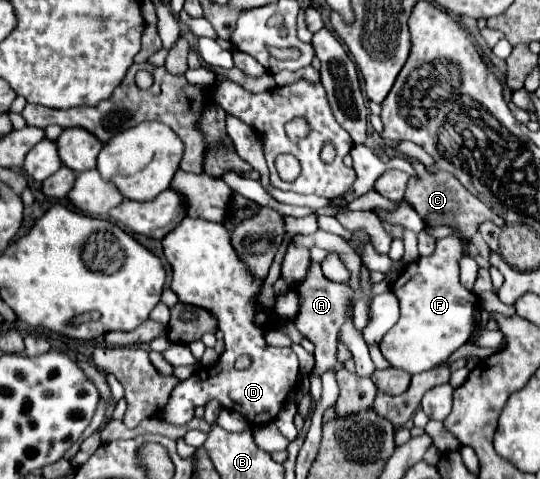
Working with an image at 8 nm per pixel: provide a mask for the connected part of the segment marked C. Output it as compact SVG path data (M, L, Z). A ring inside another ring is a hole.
M411 162L413 168L417 170L419 178L411 178L407 182L407 192L405 192L405 198L411 202L411 206L417 210L417 214L425 220L427 226L453 226L457 230L463 232L463 236L469 240L481 222L485 220L493 220L496 225L503 226L505 221L500 216L495 216L491 212L489 206L485 206L481 200L477 200L473 194L469 194L469 190L465 190L461 186L461 182L457 182L457 178L453 174L447 174L447 172L437 172L437 174L431 174L427 172L427 168L421 164L421 162Z

